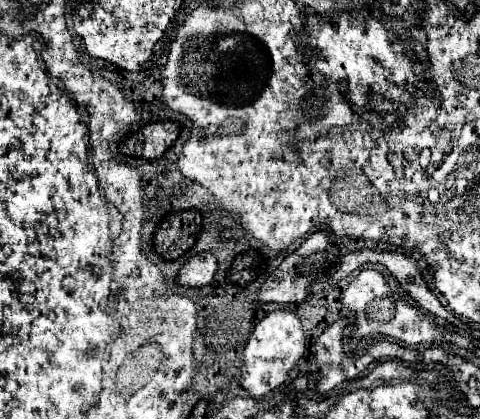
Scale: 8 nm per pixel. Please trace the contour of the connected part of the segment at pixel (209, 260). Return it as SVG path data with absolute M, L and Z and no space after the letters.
M208 251L192 255L190 261L178 271L176 283L180 287L204 287L214 279L216 257Z

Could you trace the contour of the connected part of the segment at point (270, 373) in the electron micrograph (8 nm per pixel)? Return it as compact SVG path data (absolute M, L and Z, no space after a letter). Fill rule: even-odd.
M272 311L254 327L254 333L246 343L246 349L242 351L240 385L252 397L266 395L268 391L280 387L286 381L290 369L298 363L304 351L306 351L306 335L302 331L300 319L290 311Z

